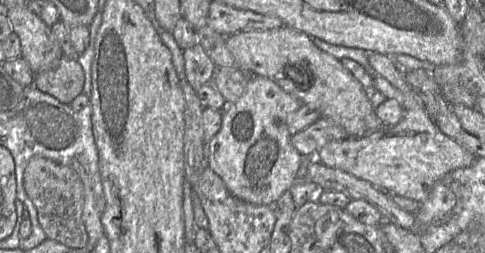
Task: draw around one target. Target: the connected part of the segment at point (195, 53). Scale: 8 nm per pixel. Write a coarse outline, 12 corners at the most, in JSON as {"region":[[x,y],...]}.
{"region":[[200,43],[183,50],[185,77],[195,91],[217,67]]}

